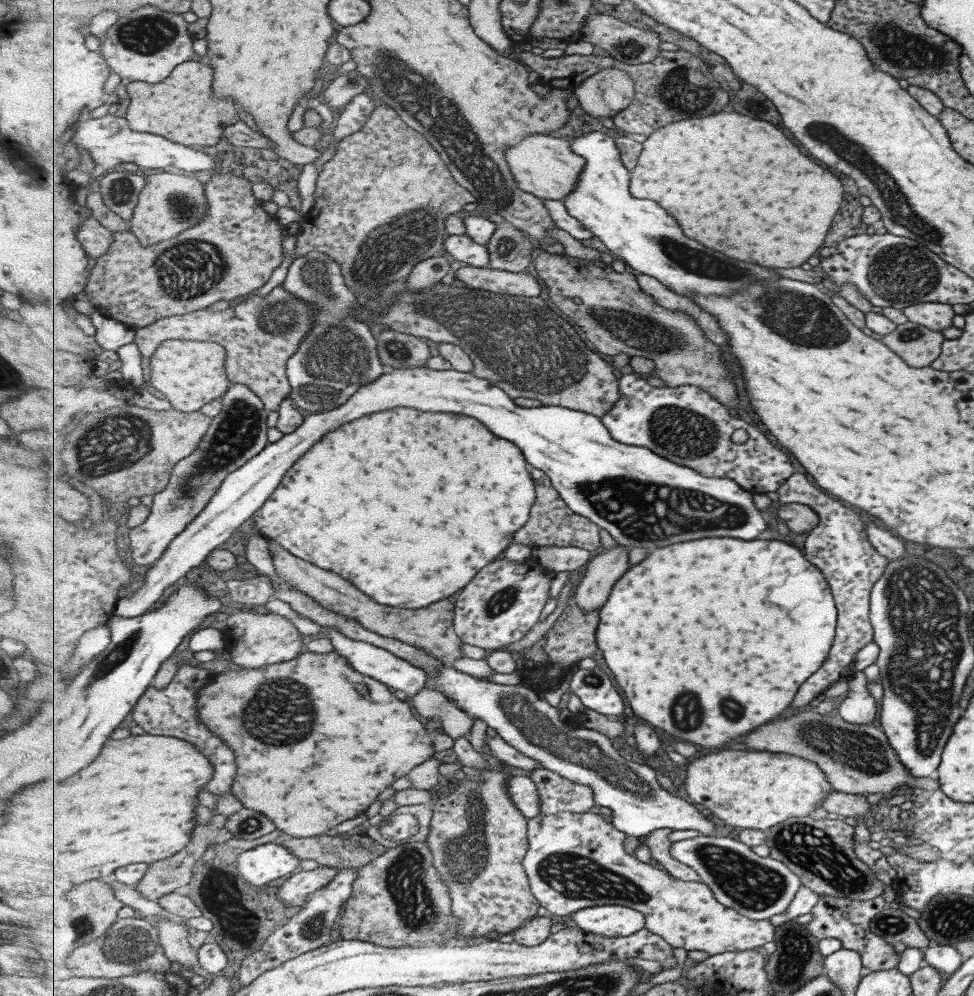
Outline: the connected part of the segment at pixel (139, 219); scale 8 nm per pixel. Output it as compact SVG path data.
M163 170L162 173L146 177L146 185L129 221L130 231L138 238L141 246L153 246L177 238L181 232L201 224L208 214L210 202L201 178L187 172Z

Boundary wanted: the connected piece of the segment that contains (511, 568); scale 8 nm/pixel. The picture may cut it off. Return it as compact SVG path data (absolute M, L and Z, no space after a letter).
M503 558L481 570L456 598L454 627L459 638L464 643L494 651L523 640L535 628L551 598L554 574L533 558L525 562Z

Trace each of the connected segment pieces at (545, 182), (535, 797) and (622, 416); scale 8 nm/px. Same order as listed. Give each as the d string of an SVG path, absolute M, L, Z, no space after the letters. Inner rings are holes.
M547 134L527 136L523 142L506 150L506 159L514 179L525 192L542 199L562 201L577 186L586 163L586 158L575 154L571 143L555 136L547 136Z
M514 776L508 780L508 793L519 811L529 820L543 815L542 799L538 786L531 777Z
M635 372L620 376L621 396L602 421L611 436L631 446L645 446L655 454L689 466L709 478L730 478L751 494L777 492L785 481L797 473L791 458L779 450L759 428L745 420L733 418L722 402L703 388L655 388ZM743 428L748 433L746 442L731 442L735 430Z

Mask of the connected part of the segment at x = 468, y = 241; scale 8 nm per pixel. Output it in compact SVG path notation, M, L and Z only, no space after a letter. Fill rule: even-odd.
M450 235L445 241L445 250L459 262L485 268L490 266L488 245L475 242L469 235Z

